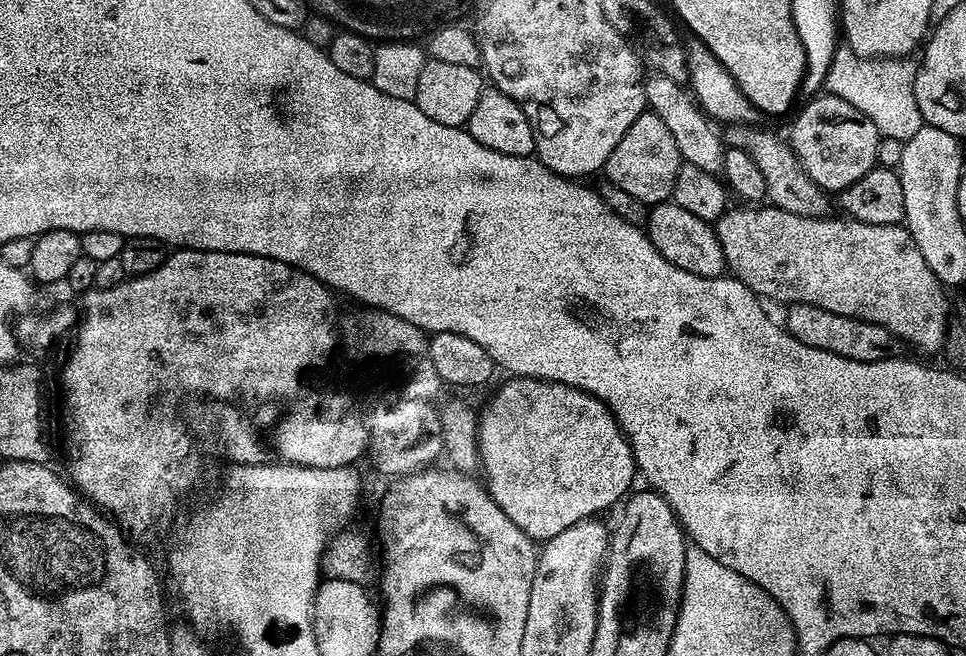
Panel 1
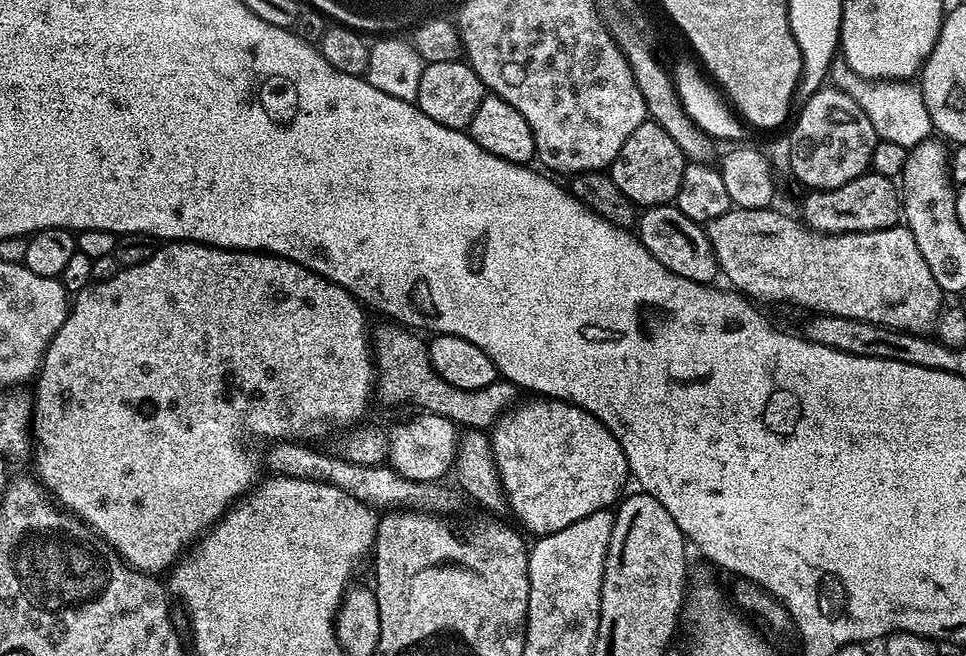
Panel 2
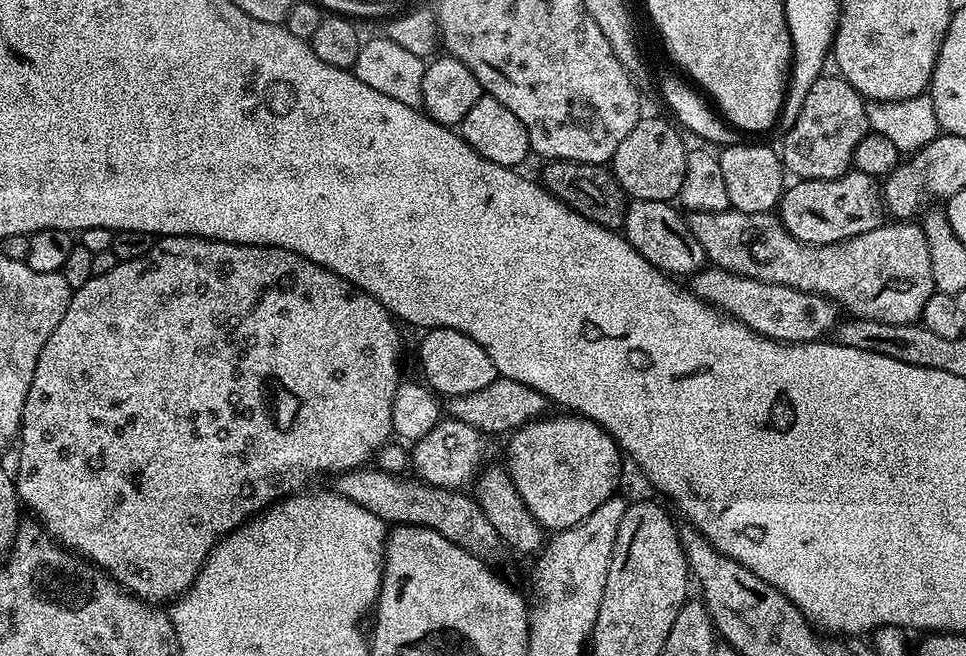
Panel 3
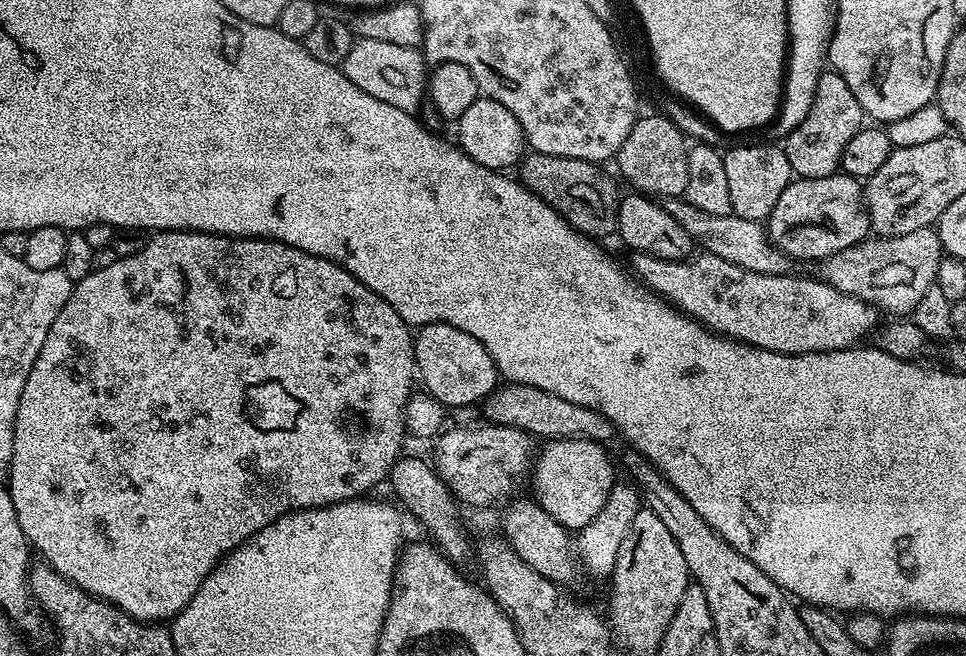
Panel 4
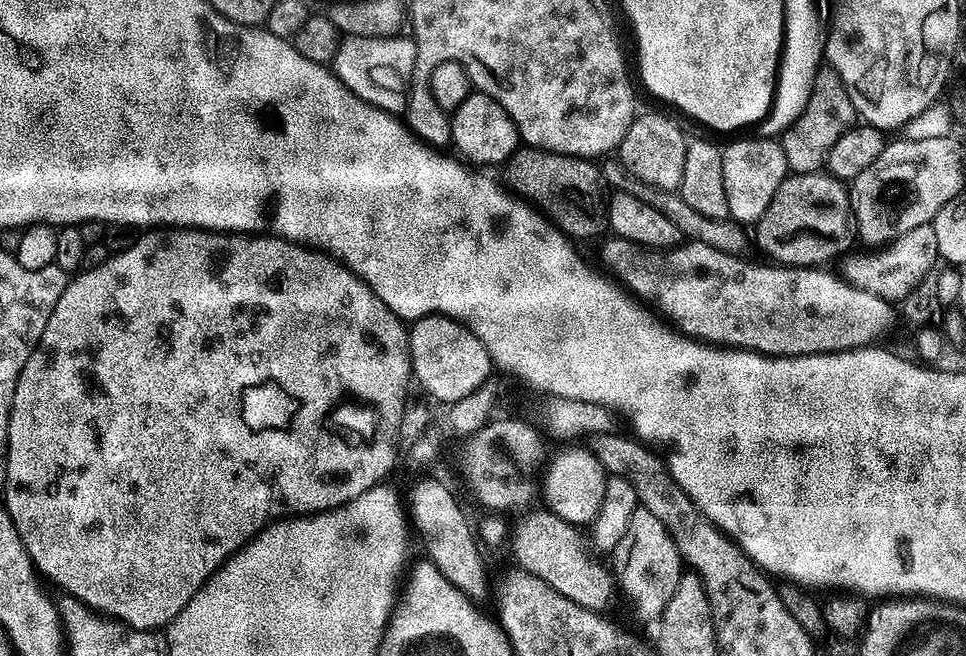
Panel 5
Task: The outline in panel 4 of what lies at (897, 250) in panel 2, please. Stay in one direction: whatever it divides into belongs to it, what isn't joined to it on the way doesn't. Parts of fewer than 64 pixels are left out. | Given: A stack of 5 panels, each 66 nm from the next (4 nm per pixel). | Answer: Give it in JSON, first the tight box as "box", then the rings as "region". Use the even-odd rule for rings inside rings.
{"box":[663,198,941,318],"region":[[[668,198],[663,201],[666,214],[690,234],[690,238],[697,245],[703,246],[709,253],[726,262],[737,264],[748,271],[756,271],[758,274],[782,275],[789,271],[789,257],[779,252],[768,239],[767,227],[759,220],[747,220],[741,216],[711,216],[706,210],[698,210],[698,206],[690,206],[690,202],[683,198]],[[931,227],[901,236],[861,240],[823,261],[819,275],[823,283],[865,300],[881,313],[892,312],[888,314],[900,318],[915,312],[922,294],[935,285],[941,261],[940,233]]]}

